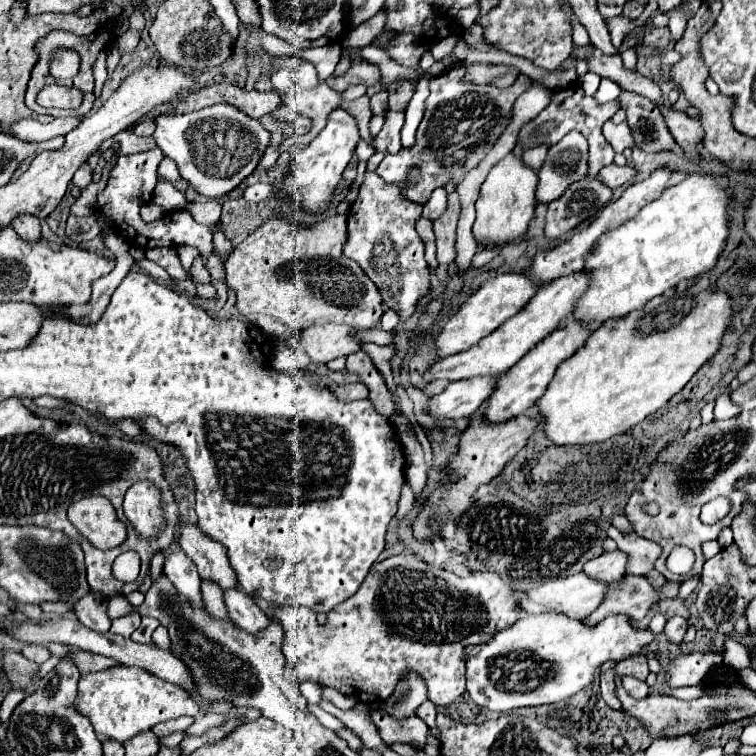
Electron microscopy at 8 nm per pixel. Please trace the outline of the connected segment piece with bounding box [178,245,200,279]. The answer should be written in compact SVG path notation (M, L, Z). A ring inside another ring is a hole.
M182 245L182 247L178 247L178 255L180 255L180 261L182 261L184 271L186 271L186 273L188 273L188 277L192 279L190 267L192 267L192 261L200 255L200 251L198 251L198 249L194 249L194 247L190 247L190 245Z

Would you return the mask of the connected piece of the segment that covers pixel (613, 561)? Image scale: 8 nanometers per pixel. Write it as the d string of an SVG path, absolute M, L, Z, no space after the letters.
M616 549L612 553L602 553L600 557L590 559L588 563L584 563L582 571L594 581L608 585L612 581L618 581L626 573L626 561L628 555Z

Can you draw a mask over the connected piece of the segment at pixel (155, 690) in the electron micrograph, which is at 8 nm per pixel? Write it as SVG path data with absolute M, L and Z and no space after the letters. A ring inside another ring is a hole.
M126 665L82 675L74 709L90 719L96 735L120 743L132 739L142 731L150 731L154 725L164 723L166 719L178 719L182 715L188 717L198 715L198 705L190 699L190 695L186 695L186 691L150 675L148 671Z

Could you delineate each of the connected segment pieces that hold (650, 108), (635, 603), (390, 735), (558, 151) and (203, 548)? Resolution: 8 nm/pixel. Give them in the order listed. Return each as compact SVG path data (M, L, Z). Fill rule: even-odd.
M624 91L618 101L628 113L628 125L632 129L636 147L640 147L646 153L672 151L676 147L676 141L670 135L666 121L662 119L654 103L650 103L646 97L628 91Z
M624 575L618 589L606 591L602 603L594 613L590 613L584 621L594 627L610 615L626 615L630 621L640 621L652 609L654 603L662 599L678 597L678 583L666 583L662 591L654 591L646 577L640 575Z
M370 711L370 721L380 729L380 737L386 745L403 743L420 750L426 745L428 727L417 716L394 719L382 711Z
M572 131L572 133L568 133L566 137L562 137L556 145L552 145L552 147L548 149L546 161L544 161L544 165L540 167L540 171L538 171L538 177L540 177L538 187L536 187L538 205L540 205L540 203L548 205L548 203L560 199L560 197L564 195L564 191L566 191L572 183L576 183L578 179L586 177L586 173L588 173L588 143L586 143L586 137L584 137L582 133Z
M182 523L178 545L194 561L202 579L212 579L222 589L236 587L236 575L230 567L230 561L226 559L226 547L204 535L198 525Z

